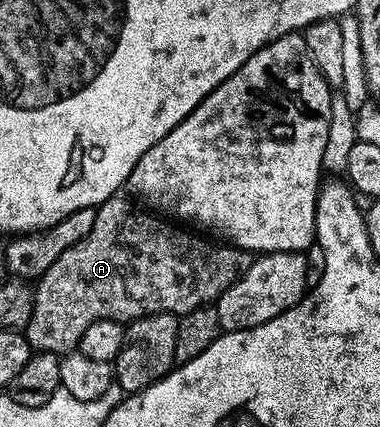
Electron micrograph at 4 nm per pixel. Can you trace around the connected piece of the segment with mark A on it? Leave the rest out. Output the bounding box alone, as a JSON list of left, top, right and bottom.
[23,196,250,356]

